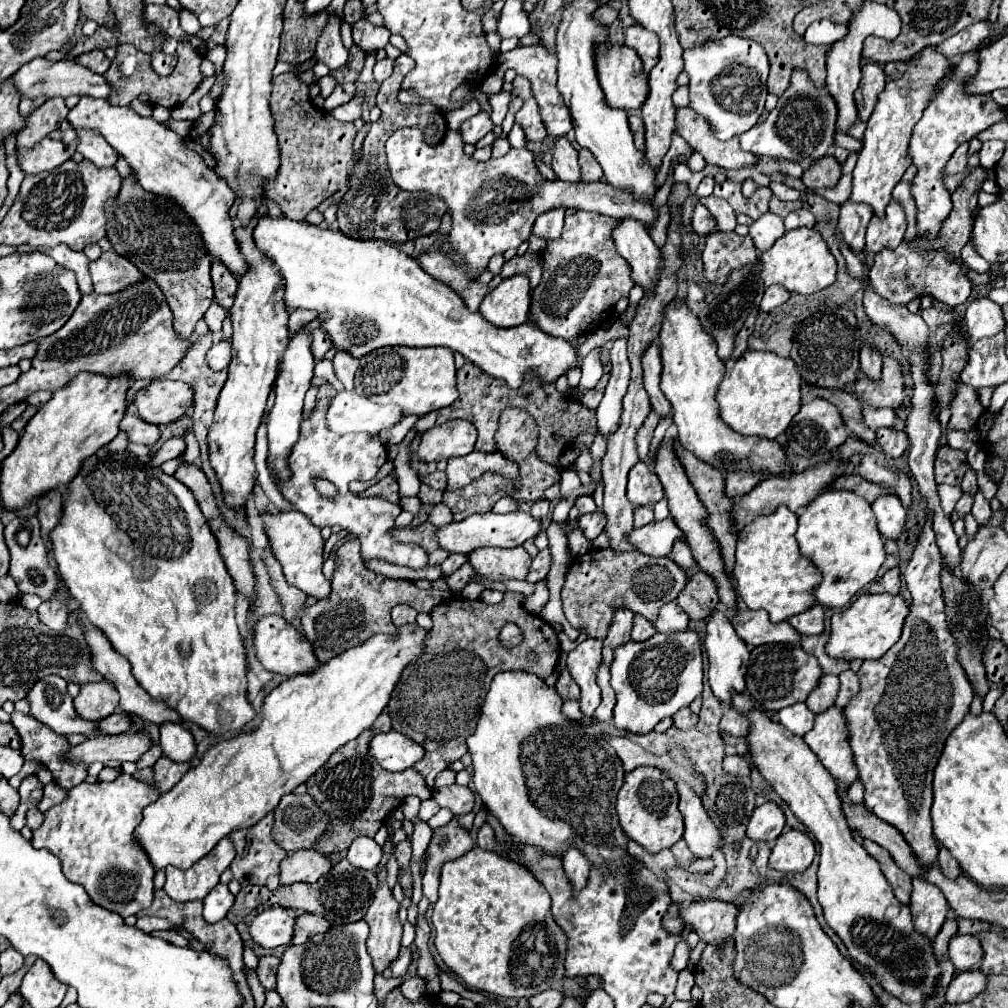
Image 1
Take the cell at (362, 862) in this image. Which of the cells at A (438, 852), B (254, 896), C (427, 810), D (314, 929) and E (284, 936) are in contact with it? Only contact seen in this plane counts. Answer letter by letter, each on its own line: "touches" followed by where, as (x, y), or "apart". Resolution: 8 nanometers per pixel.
A: apart
B: touches (357, 867)
C: apart
D: apart
E: apart

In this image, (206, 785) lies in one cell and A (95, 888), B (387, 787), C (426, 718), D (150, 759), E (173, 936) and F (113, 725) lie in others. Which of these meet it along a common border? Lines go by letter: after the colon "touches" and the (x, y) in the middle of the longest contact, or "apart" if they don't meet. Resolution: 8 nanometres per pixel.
A: touches (141, 818)
B: touches (344, 744)
C: touches (406, 667)
D: apart
E: apart
F: apart

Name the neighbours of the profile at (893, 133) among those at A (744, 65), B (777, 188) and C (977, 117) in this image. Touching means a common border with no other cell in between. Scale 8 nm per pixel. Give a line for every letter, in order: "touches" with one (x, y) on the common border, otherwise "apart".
A: apart
B: apart
C: touches (914, 127)

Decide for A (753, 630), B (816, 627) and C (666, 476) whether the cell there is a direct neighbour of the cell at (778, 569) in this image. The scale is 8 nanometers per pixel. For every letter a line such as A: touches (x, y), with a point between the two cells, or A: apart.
A: touches (767, 615)
B: touches (802, 612)
C: touches (734, 589)

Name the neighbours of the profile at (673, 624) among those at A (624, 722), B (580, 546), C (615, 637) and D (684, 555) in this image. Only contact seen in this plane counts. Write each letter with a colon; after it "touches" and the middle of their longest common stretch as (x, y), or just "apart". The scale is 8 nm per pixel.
A: touches (671, 633)
B: touches (661, 608)
C: apart
D: apart

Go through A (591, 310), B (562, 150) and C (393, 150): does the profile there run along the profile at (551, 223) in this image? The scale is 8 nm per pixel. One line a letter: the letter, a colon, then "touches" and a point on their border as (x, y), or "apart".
A: touches (561, 232)
B: apart
C: touches (543, 214)

